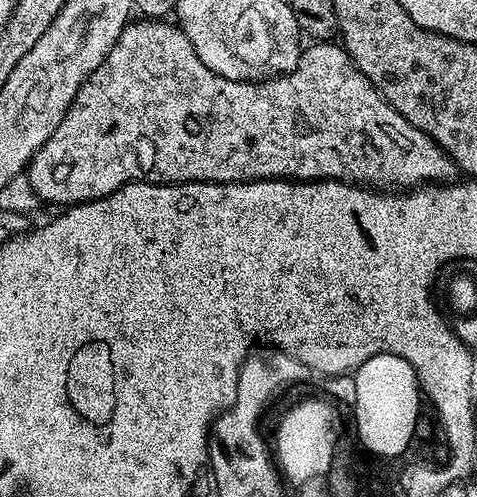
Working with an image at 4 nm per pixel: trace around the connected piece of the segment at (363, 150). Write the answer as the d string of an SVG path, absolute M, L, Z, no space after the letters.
M169 20L130 21L111 52L107 52L103 64L99 64L99 68L95 68L95 72L91 72L91 76L79 88L59 128L51 132L47 144L43 144L43 148L39 148L39 152L35 152L29 161L27 177L31 188L42 203L54 202L57 208L68 208L78 202L91 202L94 198L107 196L128 182L252 182L254 178L287 178L311 182L318 178L330 178L366 188L416 188L422 184L445 184L458 177L457 165L443 152L443 148L439 148L431 136L415 128L415 124L411 124L402 114L395 112L393 105L374 88L371 80L359 72L344 46L333 40L317 40L309 45L302 49L301 59L289 74L279 74L256 82L229 80L227 76L211 72L211 68L199 60L191 40L187 40L180 25Z

